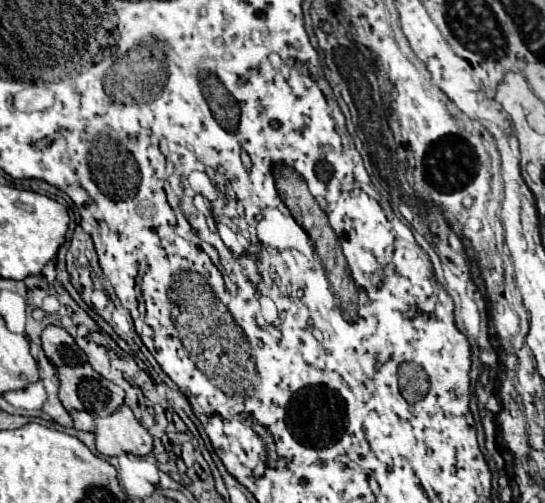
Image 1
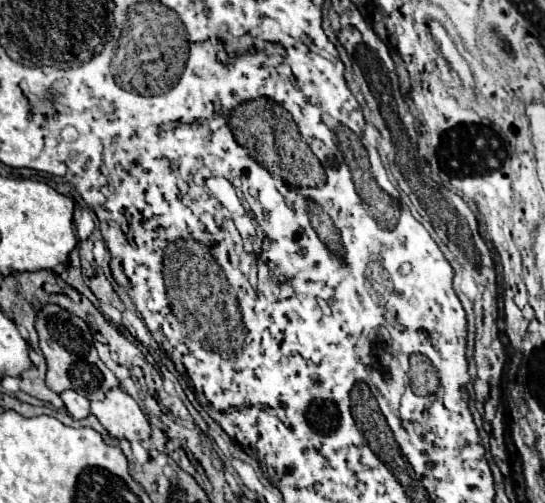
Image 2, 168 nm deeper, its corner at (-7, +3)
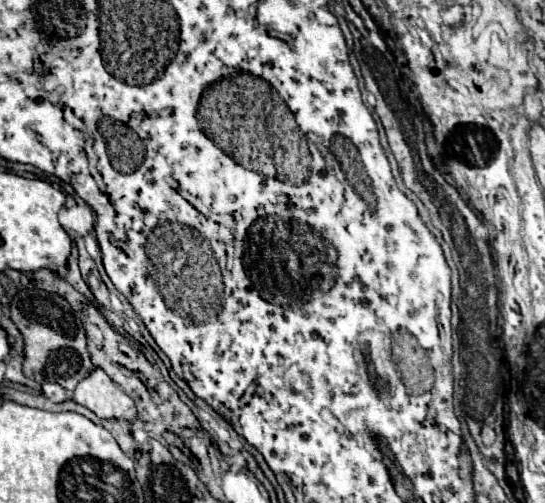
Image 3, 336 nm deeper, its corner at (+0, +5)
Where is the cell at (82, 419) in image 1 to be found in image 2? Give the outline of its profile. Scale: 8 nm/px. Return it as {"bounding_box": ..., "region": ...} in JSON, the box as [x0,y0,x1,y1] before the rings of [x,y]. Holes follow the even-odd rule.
{"bounding_box":[61,390,89,420],"region":[[[65,390],[61,392],[61,400],[65,402],[65,408],[67,412],[75,418],[75,420],[81,420],[85,416],[89,416],[89,400],[81,394],[77,394],[75,390]]]}

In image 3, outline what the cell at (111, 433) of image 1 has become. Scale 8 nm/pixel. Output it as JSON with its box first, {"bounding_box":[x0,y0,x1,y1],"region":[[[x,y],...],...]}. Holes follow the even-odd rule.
{"bounding_box":[74,368,136,420],"region":[[[96,368],[86,380],[82,380],[82,384],[78,384],[78,388],[74,390],[74,402],[86,406],[102,420],[136,420],[134,400],[124,392],[116,392],[114,382],[100,368]]]}

